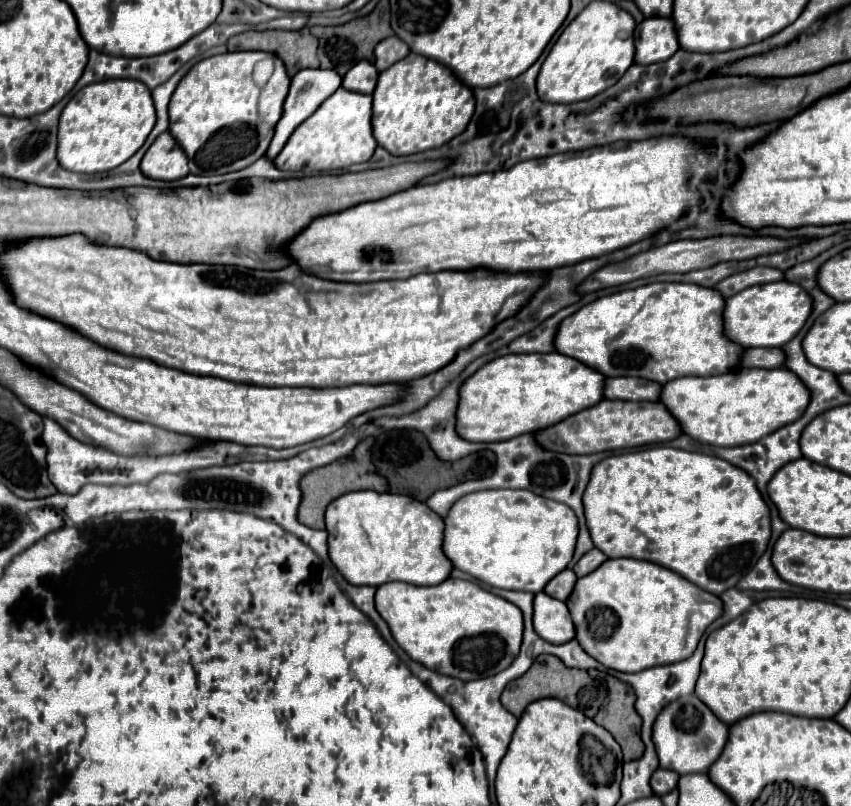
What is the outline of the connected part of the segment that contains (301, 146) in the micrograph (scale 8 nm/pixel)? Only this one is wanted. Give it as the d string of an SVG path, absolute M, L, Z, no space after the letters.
M340 87L290 135L288 143L274 159L274 165L280 171L338 171L368 161L378 147L372 135L370 117L372 95L362 95Z

